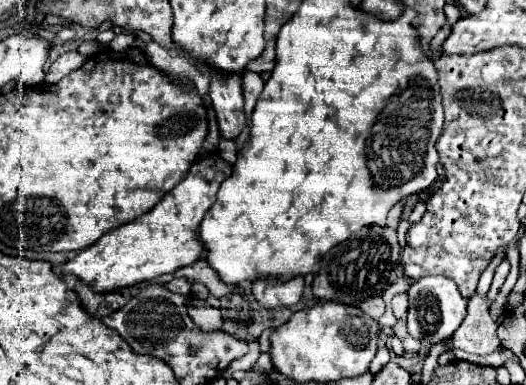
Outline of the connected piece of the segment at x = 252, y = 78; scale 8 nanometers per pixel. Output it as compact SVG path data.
M243 71L241 75L241 87L243 87L243 95L245 95L245 115L249 117L253 113L253 107L263 91L263 79L259 77L259 73L253 71Z

